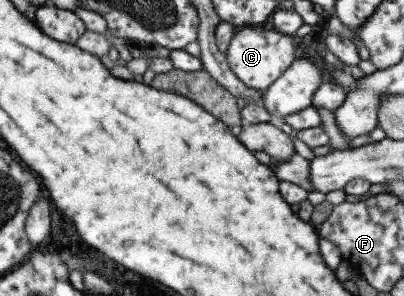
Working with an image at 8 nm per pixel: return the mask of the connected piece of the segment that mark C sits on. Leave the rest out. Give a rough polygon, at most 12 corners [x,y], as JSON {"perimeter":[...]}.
{"perimeter":[[246,26],[225,55],[244,86],[266,91],[293,64],[293,35]]}

